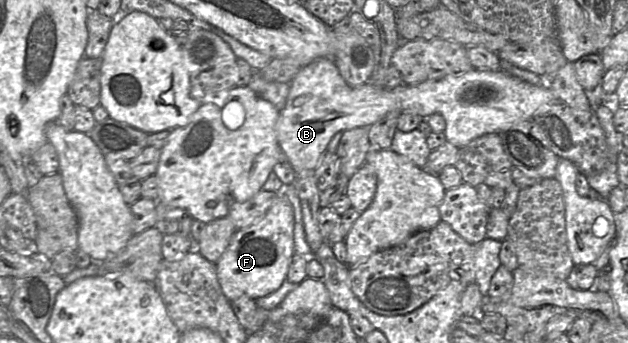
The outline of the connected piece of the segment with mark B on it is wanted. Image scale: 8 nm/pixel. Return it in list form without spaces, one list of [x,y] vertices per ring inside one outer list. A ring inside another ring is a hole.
[[[318,58],[303,66],[290,82],[286,104],[280,110],[275,124],[277,142],[279,149],[287,155],[295,174],[303,170],[314,170],[327,151],[328,143],[337,132],[359,127],[370,127],[387,113],[397,110],[401,113],[418,114],[426,121],[434,113],[441,114],[446,121],[444,134],[447,141],[460,149],[479,136],[488,133],[501,133],[517,123],[531,120],[532,114],[541,105],[557,101],[550,89],[550,80],[542,79],[542,84],[533,85],[509,75],[503,70],[486,71],[473,68],[465,73],[449,75],[417,85],[402,84],[393,89],[372,82],[351,87],[342,78],[333,60]]]

